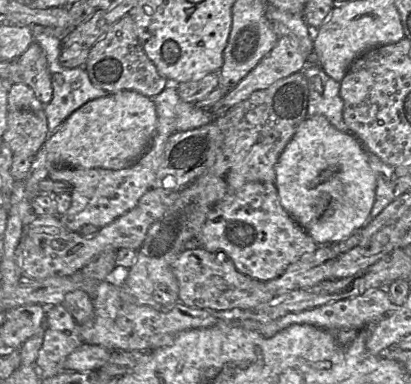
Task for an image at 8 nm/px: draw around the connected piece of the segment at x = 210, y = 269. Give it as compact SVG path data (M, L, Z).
M193 244L183 251L172 264L173 272L179 284L179 302L189 307L211 311L229 311L232 309L253 310L274 298L266 283L250 278L237 270L233 261L224 253L209 252L203 247Z

